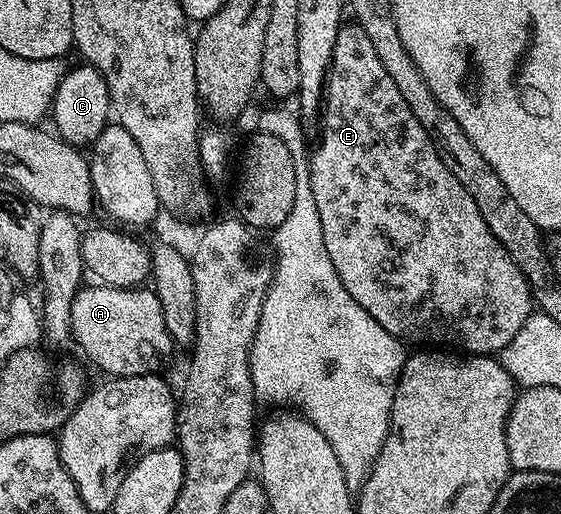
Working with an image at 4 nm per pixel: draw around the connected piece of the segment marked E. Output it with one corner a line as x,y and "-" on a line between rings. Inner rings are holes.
355,23
341,24
338,39
334,39
334,55
328,68
328,81
324,84
324,103
322,106
322,122
320,142
314,145
308,159
310,175
310,191
314,191
314,207
318,207
318,219
322,219
322,239
326,243
326,255
330,255
330,263
334,263
334,271
338,271
338,279
342,279
342,287
350,291
354,303
358,303
371,317
378,319
390,335
411,341
437,341
440,347
455,347
468,355
496,355
516,338
518,331
526,323
534,311
534,293
530,288
523,271
514,263
514,259
494,239
490,227
486,227
486,219
482,219
482,211
478,211
478,203
470,199
470,191
454,179
450,167
441,159
436,145
428,132
414,119
414,111
410,111
406,99
402,99
402,91
394,87
394,79
390,79
386,67
382,67
382,59
378,59
378,51
374,51
374,43

